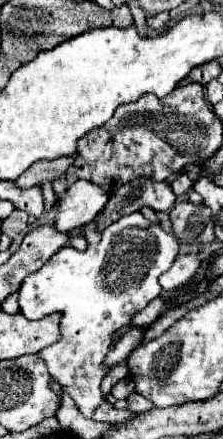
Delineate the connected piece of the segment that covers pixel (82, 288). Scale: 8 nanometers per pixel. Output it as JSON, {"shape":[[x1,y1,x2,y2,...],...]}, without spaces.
{"shape":[[140,212,128,214,122,220,110,224,102,232,102,240,98,244,90,244,86,252,78,252,74,248,60,248,38,272,30,274,20,290,18,290,18,304,20,312,28,320,40,320,48,314,60,314,60,340,46,350,38,352,38,358,44,360,48,374,54,382,60,384,62,390,74,400,76,408,84,418,92,418,92,414,104,402,100,384,108,374,104,368,104,358,114,344,114,332,120,332,124,326,132,322,132,318,148,306,150,300,162,294,158,278,166,272,174,258,178,256,178,240,172,234,164,232,158,224,146,220]]}

